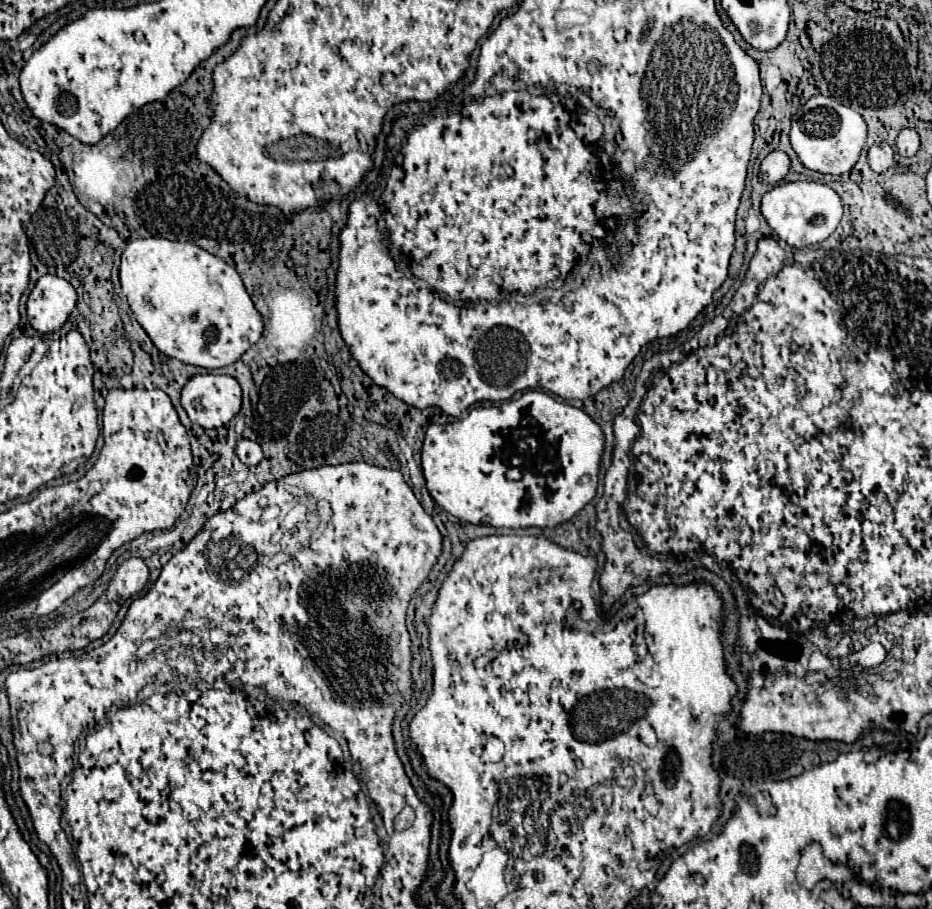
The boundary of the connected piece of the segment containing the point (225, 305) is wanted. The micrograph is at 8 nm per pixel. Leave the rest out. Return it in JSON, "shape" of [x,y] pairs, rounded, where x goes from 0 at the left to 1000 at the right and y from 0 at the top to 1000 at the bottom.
{"shape":[[[172,261],[139,265],[135,276],[131,278],[129,309],[131,322],[135,325],[135,333],[139,336],[148,355],[159,366],[170,386],[195,399],[204,399],[219,406],[236,406],[249,402],[281,369],[281,349],[275,342],[268,325],[264,322],[255,298],[240,289],[236,283],[230,283],[227,278],[206,267],[180,265]]]}

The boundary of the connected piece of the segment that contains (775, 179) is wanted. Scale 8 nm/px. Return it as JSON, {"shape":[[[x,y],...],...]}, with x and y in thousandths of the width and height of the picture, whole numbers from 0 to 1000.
{"shape":[[[828,166],[822,171],[822,175],[815,179],[815,199],[833,204],[837,201],[848,186],[848,173],[839,166]]]}

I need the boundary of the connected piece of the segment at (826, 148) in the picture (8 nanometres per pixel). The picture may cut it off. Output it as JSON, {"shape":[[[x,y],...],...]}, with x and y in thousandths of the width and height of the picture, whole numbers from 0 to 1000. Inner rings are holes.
{"shape":[[[876,105],[867,109],[858,122],[850,129],[850,142],[848,142],[848,157],[854,166],[858,179],[865,186],[888,190],[888,193],[903,193],[912,188],[929,157],[929,135],[923,124],[914,122],[912,118],[899,113],[893,107]]]}

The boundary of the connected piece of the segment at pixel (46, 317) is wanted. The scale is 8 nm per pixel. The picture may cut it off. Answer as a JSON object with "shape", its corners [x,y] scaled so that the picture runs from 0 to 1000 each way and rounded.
{"shape":[[[60,303],[43,305],[28,331],[32,358],[43,366],[56,366],[64,362],[82,338],[82,329],[84,325],[71,307]]]}

